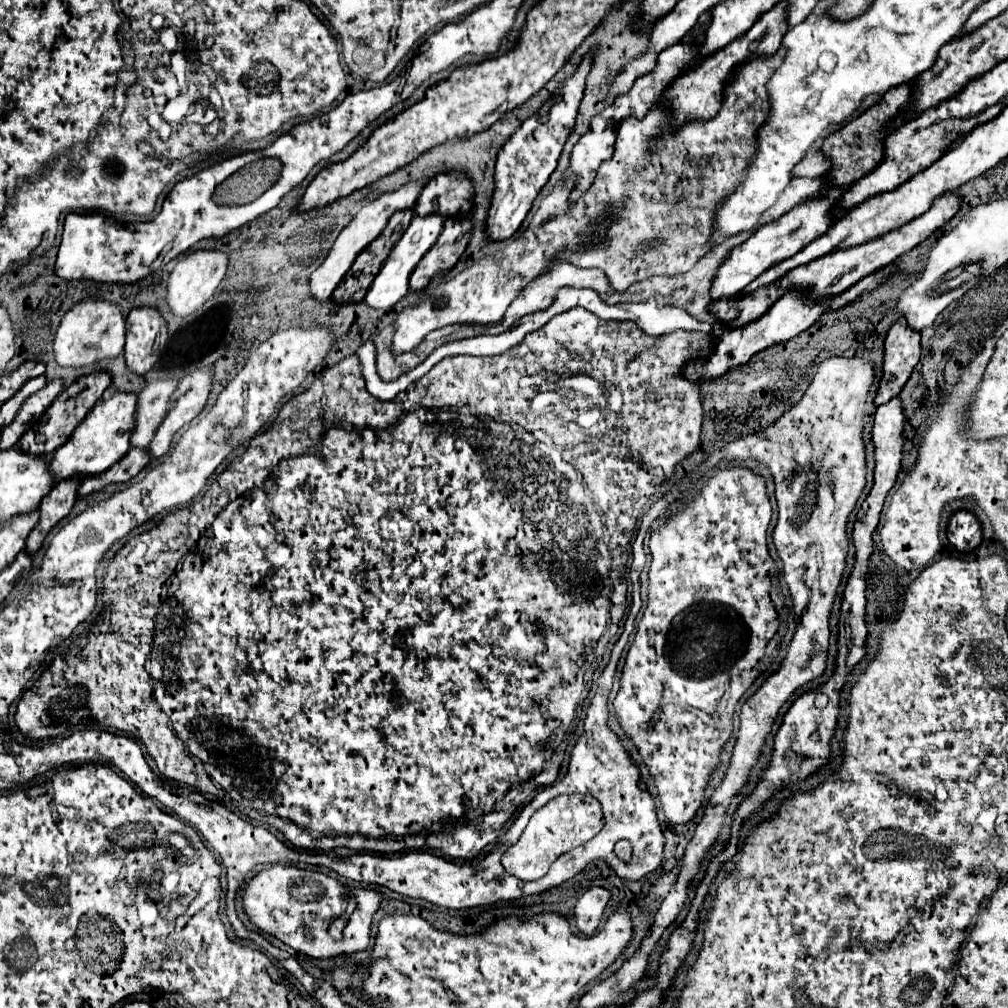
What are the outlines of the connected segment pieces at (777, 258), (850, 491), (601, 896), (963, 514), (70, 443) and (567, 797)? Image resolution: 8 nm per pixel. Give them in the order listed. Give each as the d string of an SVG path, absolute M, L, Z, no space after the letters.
M837 186L837 190L829 190L829 194L825 194L825 198L813 198L813 196L807 198L805 202L797 204L793 210L789 210L781 218L759 228L741 246L733 248L731 256L717 270L717 276L715 276L713 286L711 286L711 298L713 300L731 298L731 296L739 294L759 274L763 274L771 266L787 260L789 256L795 256L805 244L823 236L829 230L829 226L837 220L837 218L829 218L829 206L833 206L833 202L837 202L837 194L841 194L841 190L845 190L845 186Z
M831 356L827 360L823 360L817 368L817 374L813 378L813 382L809 384L807 392L803 394L803 398L793 404L785 414L781 414L781 418L777 418L777 422L773 422L773 426L767 426L763 434L755 434L751 436L753 442L749 442L749 454L755 460L763 460L769 470L775 476L775 494L777 494L777 506L779 506L779 518L777 518L777 526L773 532L773 544L777 548L779 558L783 560L783 568L785 568L785 580L789 586L789 592L793 596L795 604L807 604L803 616L800 617L799 624L793 639L789 645L789 658L783 662L783 666L767 678L767 682L745 702L743 712L741 712L741 728L739 728L739 738L737 744L733 748L733 756L731 756L731 764L727 768L725 780L723 784L713 792L711 802L705 808L705 816L701 820L701 824L697 826L695 832L695 840L687 846L685 852L685 862L683 862L683 870L679 876L679 884L673 886L673 890L669 892L669 896L661 902L659 910L657 910L657 918L655 924L651 926L649 934L657 928L657 924L667 924L669 918L675 918L675 902L685 902L687 900L687 892L689 892L689 882L693 880L693 876L697 874L701 862L705 860L705 856L713 850L719 834L721 834L721 826L723 826L723 818L727 812L727 806L731 804L731 800L741 794L741 788L749 782L749 772L755 766L757 758L763 752L765 740L775 724L775 718L781 710L781 706L795 694L795 690L799 690L801 686L805 686L807 682L811 682L813 678L821 676L827 670L827 654L829 654L829 616L831 616L831 606L835 602L837 596L837 588L841 584L843 578L843 570L845 570L845 558L847 558L847 548L849 548L849 538L847 538L847 524L849 524L849 516L865 488L865 476L867 476L867 462L865 462L865 444L863 444L863 408L867 402L867 394L871 390L875 378L875 364L871 360L865 358L841 358L841 356Z
M590 886L579 898L575 908L575 924L583 934L593 934L601 922L610 892L601 886Z
M957 510L949 518L947 538L949 538L949 544L955 550L959 550L959 552L973 552L983 540L981 522L975 518L975 514L971 514L967 510Z
M117 392L105 400L99 400L87 418L75 428L69 440L53 454L51 470L55 478L65 480L73 474L91 476L101 474L119 462L129 452L129 430L133 430L133 414L137 412L137 394L135 392Z
M559 794L531 816L521 840L503 854L501 862L505 870L519 880L539 880L561 854L597 836L600 821L604 821L604 815L599 802L591 794Z

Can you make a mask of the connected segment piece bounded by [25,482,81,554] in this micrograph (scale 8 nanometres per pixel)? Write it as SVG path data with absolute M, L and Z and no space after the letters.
M57 482L53 486L53 490L43 498L41 506L39 506L39 512L41 512L41 518L39 518L39 524L37 528L29 534L27 538L27 548L31 554L35 554L41 546L43 546L43 540L45 536L49 534L49 530L59 522L63 520L65 516L71 514L73 510L73 504L77 500L77 488L79 488L81 482Z

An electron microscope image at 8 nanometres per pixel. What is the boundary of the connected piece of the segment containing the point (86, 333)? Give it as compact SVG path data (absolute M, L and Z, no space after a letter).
M87 298L77 302L61 320L55 334L55 360L59 366L87 366L101 358L115 358L125 344L125 316L119 304Z

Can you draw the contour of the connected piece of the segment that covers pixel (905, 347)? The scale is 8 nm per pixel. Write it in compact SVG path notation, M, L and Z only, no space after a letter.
M905 318L897 320L885 338L885 364L875 406L899 396L921 356L921 334L905 326Z

